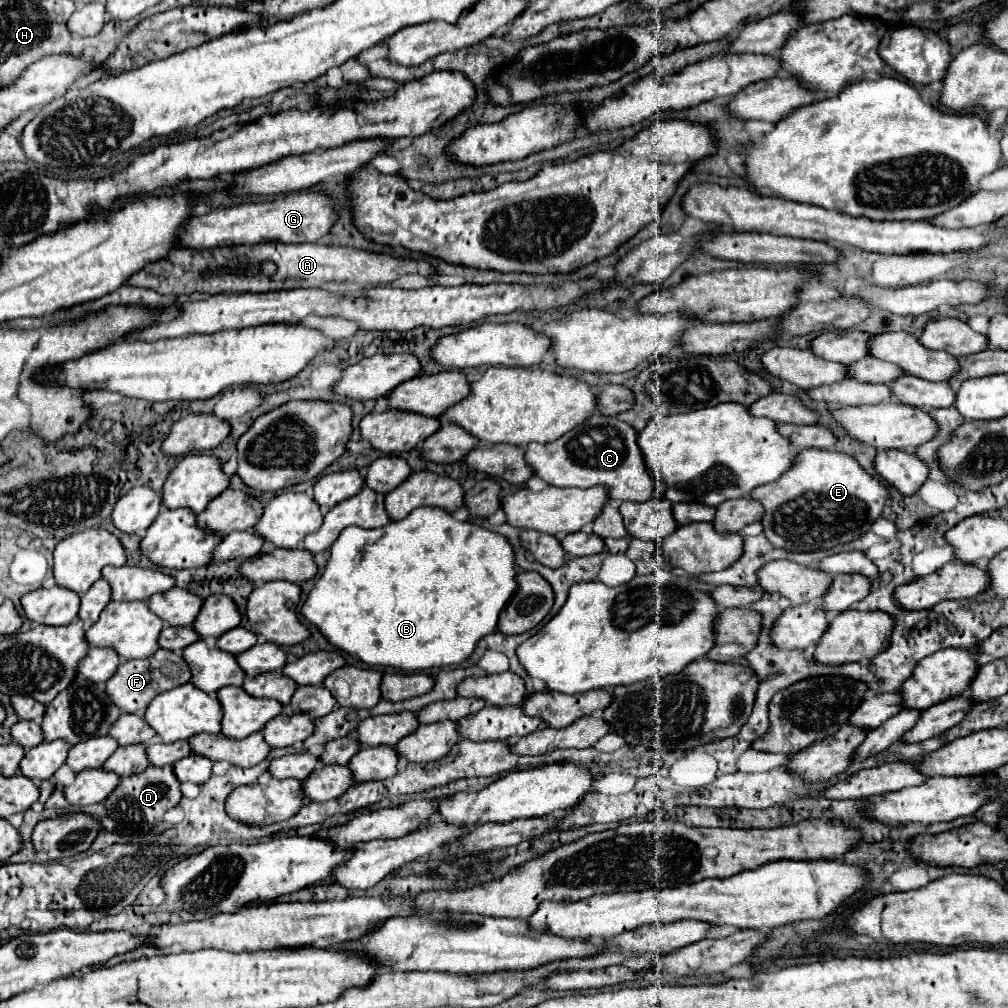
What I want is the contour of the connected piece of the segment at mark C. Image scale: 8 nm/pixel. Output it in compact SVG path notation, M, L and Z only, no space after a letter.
M598 411L552 443L530 443L524 451L524 459L532 467L534 475L548 485L582 489L602 485L606 487L608 501L642 503L650 501L658 489L656 479L644 465L636 443L636 431L628 423L622 423L616 417L604 417Z

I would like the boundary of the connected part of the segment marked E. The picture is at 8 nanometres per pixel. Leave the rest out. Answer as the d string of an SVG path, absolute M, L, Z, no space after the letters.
M802 449L796 463L776 483L756 487L750 495L764 507L762 527L766 539L786 551L826 551L864 535L880 517L888 493L886 487L868 475L856 459L838 451Z

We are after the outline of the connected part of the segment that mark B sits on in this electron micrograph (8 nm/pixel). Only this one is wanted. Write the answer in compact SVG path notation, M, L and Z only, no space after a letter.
M418 507L402 521L390 521L388 525L380 529L360 529L360 527L348 527L340 533L336 543L330 549L330 559L326 563L326 569L322 577L316 581L312 591L308 593L308 599L302 605L302 615L320 629L320 633L326 637L328 643L334 647L346 651L348 655L358 657L366 665L376 667L394 667L400 671L426 671L432 667L448 667L448 665L460 665L464 659L468 659L474 651L474 645L484 635L492 633L498 625L498 617L506 601L516 589L516 571L514 571L514 549L508 545L506 537L492 533L488 529L482 529L472 523L460 523L452 519L450 513L444 513L436 507Z

